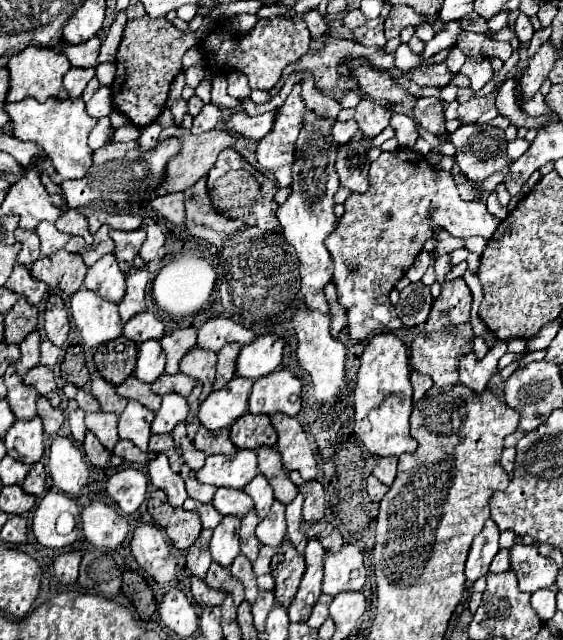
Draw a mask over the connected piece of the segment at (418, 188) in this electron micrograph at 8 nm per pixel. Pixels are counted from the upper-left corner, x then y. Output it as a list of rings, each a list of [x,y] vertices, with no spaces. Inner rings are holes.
[[[396,149],[394,157],[416,157],[416,165],[410,167],[400,159],[400,165],[404,167],[396,167],[396,183],[384,183],[384,189],[352,193],[344,203],[344,215],[338,219],[336,229],[326,237],[326,249],[336,265],[332,281],[336,283],[340,305],[346,309],[352,343],[378,331],[396,331],[402,325],[388,301],[388,293],[394,289],[396,281],[406,275],[434,227],[442,227],[454,237],[478,235],[484,239],[490,239],[498,227],[498,219],[486,209],[486,203],[460,199],[450,171],[436,173],[428,163],[418,163],[418,157],[424,155],[408,155],[408,149]],[[378,305],[388,307],[390,321],[372,319],[372,311]]]

